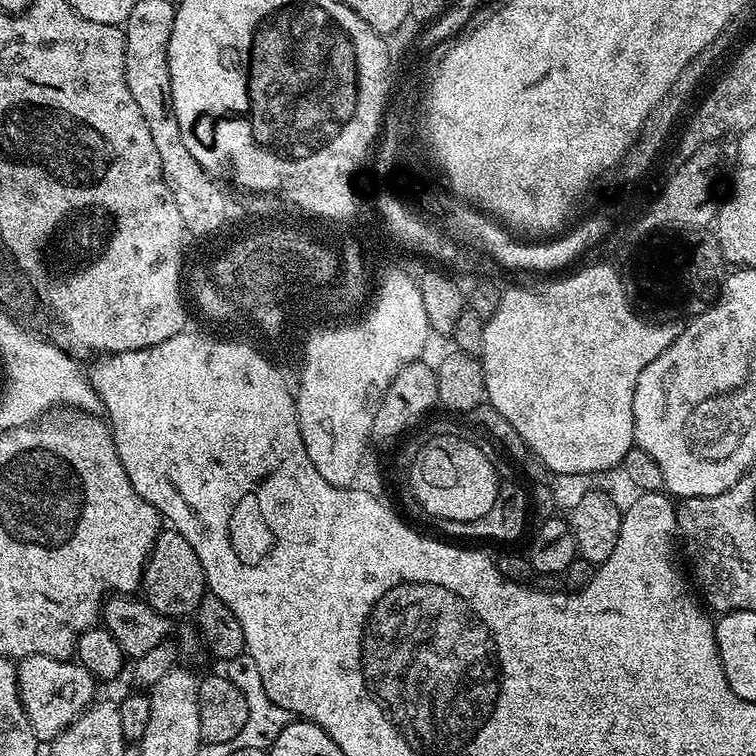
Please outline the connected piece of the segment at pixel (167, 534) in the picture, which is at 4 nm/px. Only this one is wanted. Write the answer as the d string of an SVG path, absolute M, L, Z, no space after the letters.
M170 526L165 527L157 534L152 552L144 564L143 599L155 612L163 616L191 617L195 613L198 602L202 602L205 595L204 571L202 562L198 562L198 554L194 554L190 542L186 542L182 534L178 534Z

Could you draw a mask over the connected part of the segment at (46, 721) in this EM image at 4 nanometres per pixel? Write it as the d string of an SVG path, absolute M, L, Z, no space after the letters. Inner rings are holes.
M34 653L16 664L16 681L26 718L37 741L51 742L61 736L72 723L97 699L98 681L78 662L50 658Z

